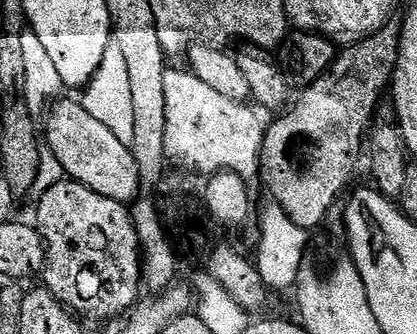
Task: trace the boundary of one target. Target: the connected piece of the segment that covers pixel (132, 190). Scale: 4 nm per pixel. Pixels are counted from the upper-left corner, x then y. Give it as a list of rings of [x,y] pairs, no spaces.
[[[57,100],[51,106],[52,114],[48,117],[46,145],[52,148],[49,149],[51,156],[62,163],[65,174],[71,180],[90,187],[90,191],[98,191],[98,195],[106,195],[106,199],[135,202],[141,196],[142,186],[138,163],[130,146],[117,139],[105,125],[98,123],[98,119],[94,119],[94,115],[90,115],[79,100],[64,100]]]

